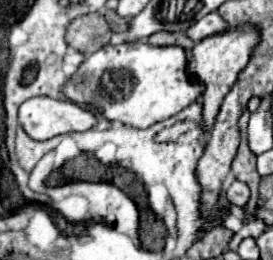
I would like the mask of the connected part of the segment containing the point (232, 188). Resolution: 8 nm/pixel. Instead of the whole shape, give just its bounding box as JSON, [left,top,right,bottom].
[224,180,250,206]

